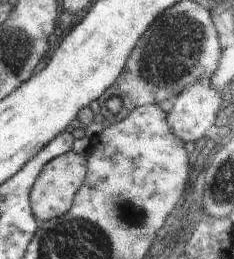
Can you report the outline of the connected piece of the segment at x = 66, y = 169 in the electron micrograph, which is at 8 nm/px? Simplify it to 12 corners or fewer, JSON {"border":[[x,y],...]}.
{"border":[[87,153],[53,158],[29,194],[38,223],[64,216],[87,173]]}

